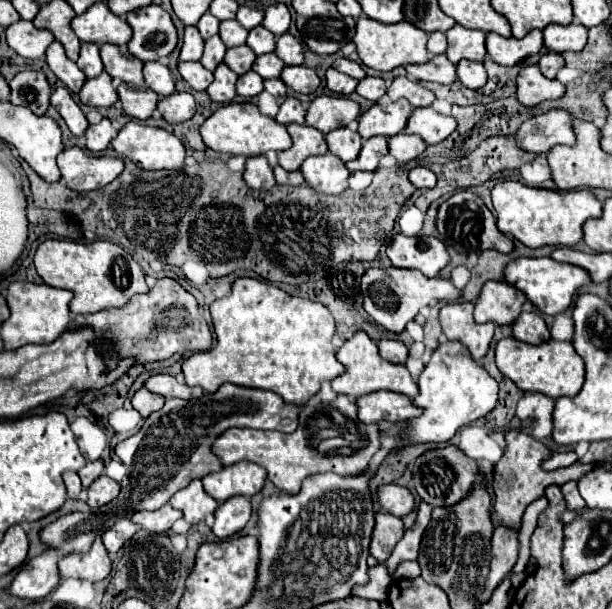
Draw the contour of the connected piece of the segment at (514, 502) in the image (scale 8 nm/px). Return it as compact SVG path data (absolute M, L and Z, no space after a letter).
M518 430L506 432L506 450L504 450L504 456L500 458L500 462L494 466L494 482L492 482L494 512L496 512L496 518L492 518L492 520L496 526L504 524L504 526L518 528L526 506L530 502L534 502L536 498L540 498L550 484L562 486L568 480L580 480L592 468L590 464L572 464L568 468L558 468L558 470L548 472L548 470L542 470L542 466L540 466L540 462L548 454L550 454L550 450L542 442L534 440L532 436L518 432Z

